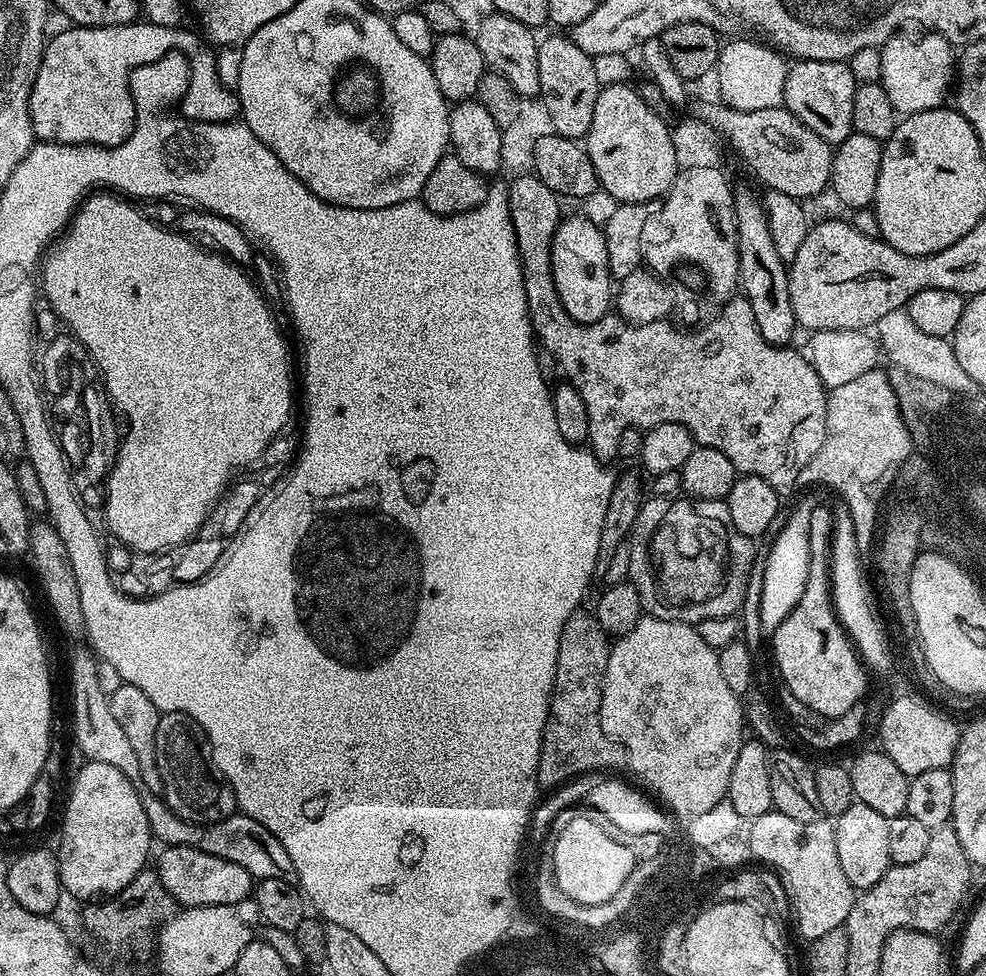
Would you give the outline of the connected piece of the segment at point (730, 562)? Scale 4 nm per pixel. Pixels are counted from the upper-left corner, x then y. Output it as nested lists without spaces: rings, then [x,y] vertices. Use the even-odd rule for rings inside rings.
[[[667,496],[645,499],[627,536],[628,580],[638,590],[640,607],[647,615],[660,620],[677,620],[693,626],[706,618],[736,616],[743,606],[757,545],[753,537],[742,534],[738,526],[730,522],[730,510],[725,501],[680,499]]]

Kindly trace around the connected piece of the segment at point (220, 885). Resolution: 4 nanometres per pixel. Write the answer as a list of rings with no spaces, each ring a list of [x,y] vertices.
[[[168,846],[160,856],[160,881],[162,886],[176,899],[177,905],[184,908],[201,908],[202,906],[218,906],[230,902],[242,902],[249,899],[254,892],[254,879],[245,867],[238,866],[226,858],[215,857],[204,853],[202,849],[177,848]]]

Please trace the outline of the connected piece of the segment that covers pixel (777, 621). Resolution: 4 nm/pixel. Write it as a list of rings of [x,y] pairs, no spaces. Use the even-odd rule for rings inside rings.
[[[804,495],[796,508],[793,507],[790,510],[790,516],[785,522],[784,528],[770,548],[759,608],[763,635],[770,636],[776,632],[777,627],[789,616],[790,610],[797,605],[798,598],[802,596],[802,592],[805,590],[810,568],[810,521],[813,510],[819,507],[819,504],[819,500],[816,500],[814,495]]]

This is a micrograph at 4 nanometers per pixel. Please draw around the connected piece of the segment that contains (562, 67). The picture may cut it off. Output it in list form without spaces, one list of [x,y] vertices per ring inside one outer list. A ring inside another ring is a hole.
[[[567,35],[548,36],[537,43],[538,50],[538,82],[540,83],[539,99],[549,112],[551,121],[554,122],[556,135],[562,138],[570,138],[577,142],[583,141],[590,130],[590,122],[594,122],[594,102],[598,102],[598,94],[601,84],[598,82],[598,74],[594,74],[594,59],[581,50]]]

